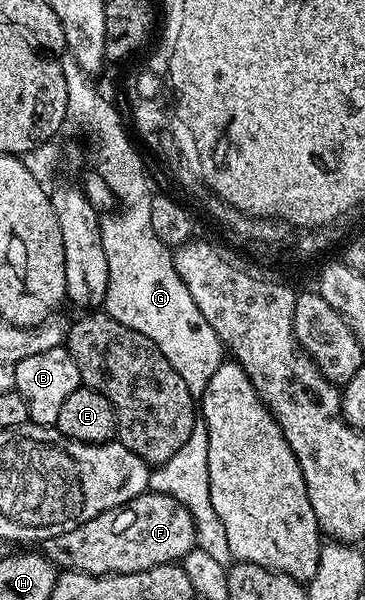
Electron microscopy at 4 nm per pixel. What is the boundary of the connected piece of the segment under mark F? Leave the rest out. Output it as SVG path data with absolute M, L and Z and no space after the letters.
M144 492L117 508L93 516L93 520L85 520L85 524L77 528L69 528L69 532L61 532L61 536L53 536L42 543L41 550L49 561L63 570L80 570L86 574L128 574L145 572L166 562L178 563L196 546L193 516L189 516L187 509L173 500L173 496Z

